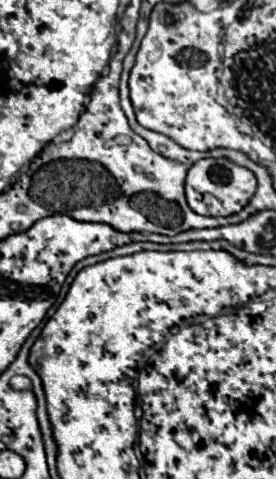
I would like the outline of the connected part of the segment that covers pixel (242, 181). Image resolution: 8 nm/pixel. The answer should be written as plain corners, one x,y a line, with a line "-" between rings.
202,159
190,167
184,193
192,211
212,217
230,217
240,213
256,193
256,177
252,171
238,167
228,159

